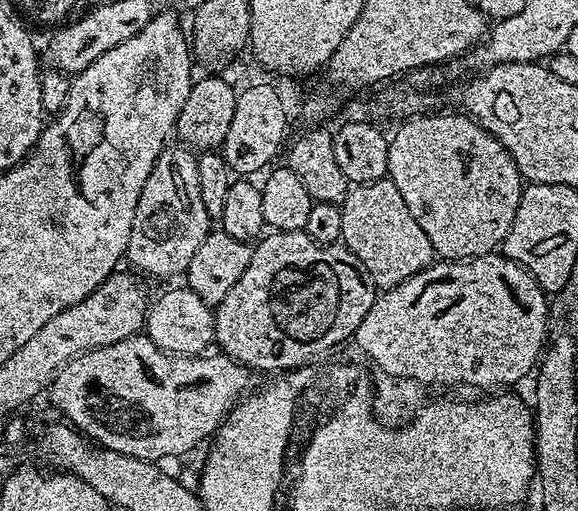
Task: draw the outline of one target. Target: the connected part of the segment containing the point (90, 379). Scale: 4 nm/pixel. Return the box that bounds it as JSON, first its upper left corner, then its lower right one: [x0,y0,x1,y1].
[47,333,250,461]

